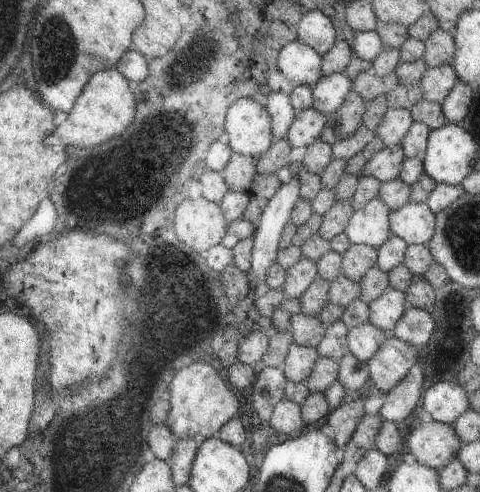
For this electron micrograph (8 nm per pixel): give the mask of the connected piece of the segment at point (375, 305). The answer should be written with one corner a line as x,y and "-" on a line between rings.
387,287
368,304
368,322
387,334
407,307
404,293

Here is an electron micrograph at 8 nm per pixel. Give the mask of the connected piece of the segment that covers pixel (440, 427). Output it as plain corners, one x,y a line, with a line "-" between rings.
437,421
419,423
405,438
407,453
417,463
435,470
443,468
452,458
456,458
461,445
462,442
451,425

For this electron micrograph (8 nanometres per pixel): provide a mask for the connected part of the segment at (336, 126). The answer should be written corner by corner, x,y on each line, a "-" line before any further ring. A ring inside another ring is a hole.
353,90
349,91
341,106
327,116
326,125
321,129
318,138
327,144
335,144
337,139
351,136
360,125
360,118
365,112
366,103

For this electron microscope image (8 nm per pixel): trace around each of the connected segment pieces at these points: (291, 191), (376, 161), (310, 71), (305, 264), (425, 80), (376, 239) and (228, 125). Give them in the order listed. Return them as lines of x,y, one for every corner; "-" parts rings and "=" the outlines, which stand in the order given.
293,176
281,183
279,190
271,196
255,222
248,272
253,276
249,287
257,288
259,292
263,289
267,268
275,260
279,237
285,224
289,222
291,210
299,197
299,182
297,176
=
401,145
383,147
365,162
361,175
372,176
380,182
398,178
404,159
=
297,39
284,44
275,58
276,70
293,86
315,84
323,75
321,55
=
301,257
291,268
285,271
285,278
281,285
281,292
285,299
299,299
301,294
318,278
316,264
=
442,64
441,66
428,67
417,85
422,92
423,99
440,103
449,94
449,90
457,84
457,79
453,67
=
379,198
371,199
349,217
343,232
346,239
353,244
377,248
389,238
389,213
390,210
=
249,97
237,99
227,109
224,131
233,153
258,157
271,144
269,115

